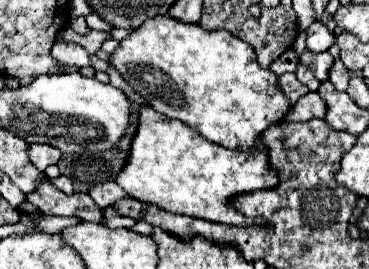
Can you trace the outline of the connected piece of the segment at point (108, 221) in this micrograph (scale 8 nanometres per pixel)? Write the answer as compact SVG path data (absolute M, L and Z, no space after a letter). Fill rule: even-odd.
M103 208L103 224L107 228L121 228L121 226L131 228L135 224L135 220L127 218L127 216L119 216L113 208Z

